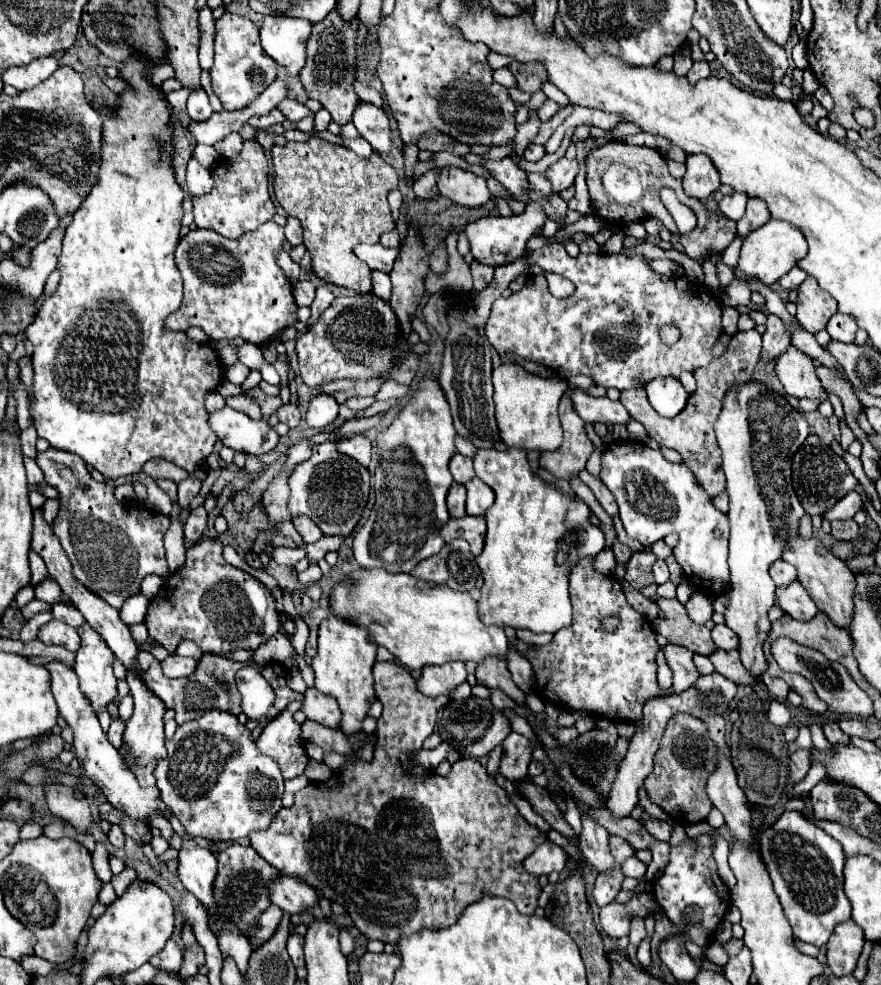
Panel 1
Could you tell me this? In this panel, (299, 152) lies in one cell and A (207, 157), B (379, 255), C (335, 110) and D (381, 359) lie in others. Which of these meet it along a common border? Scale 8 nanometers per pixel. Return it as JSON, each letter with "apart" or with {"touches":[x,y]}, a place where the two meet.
{"A":"apart","B":{"touches":[358,257]},"C":"apart","D":{"touches":[359,293]}}

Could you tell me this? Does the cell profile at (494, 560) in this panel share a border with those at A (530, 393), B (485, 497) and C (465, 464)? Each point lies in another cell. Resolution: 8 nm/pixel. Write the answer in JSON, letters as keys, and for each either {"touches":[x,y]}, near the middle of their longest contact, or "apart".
{"A":{"touches":[518,447]},"B":{"touches":[492,491]},"C":{"touches":[473,467]}}

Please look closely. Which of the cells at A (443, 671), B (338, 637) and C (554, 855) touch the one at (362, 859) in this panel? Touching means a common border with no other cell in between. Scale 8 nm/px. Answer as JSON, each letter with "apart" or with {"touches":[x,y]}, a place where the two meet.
{"A":{"touches":[424,694]},"B":{"touches":[373,680]},"C":{"touches":[529,855]}}

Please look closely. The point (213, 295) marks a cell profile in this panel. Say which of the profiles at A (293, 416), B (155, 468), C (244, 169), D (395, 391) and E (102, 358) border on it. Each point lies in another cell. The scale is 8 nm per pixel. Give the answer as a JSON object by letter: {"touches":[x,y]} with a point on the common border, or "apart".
{"A":"apart","B":"apart","C":{"touches":[233,238]},"D":"apart","E":{"touches":[183,292]}}

